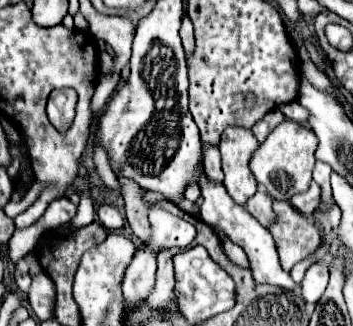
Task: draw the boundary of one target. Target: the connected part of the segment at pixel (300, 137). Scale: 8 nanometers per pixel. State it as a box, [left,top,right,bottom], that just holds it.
[250,120,318,200]

